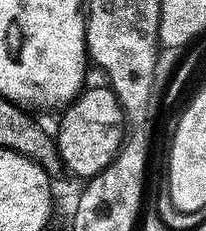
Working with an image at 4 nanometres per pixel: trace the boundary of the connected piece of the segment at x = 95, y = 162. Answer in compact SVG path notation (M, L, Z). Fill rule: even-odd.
M110 87L95 88L86 91L83 96L76 101L76 104L68 109L67 118L63 122L63 129L59 132L59 152L63 155L63 160L67 163L67 168L75 176L85 176L84 178L102 177L108 167L123 149L123 145L128 140L129 121L125 115L124 108L119 104L118 98Z

